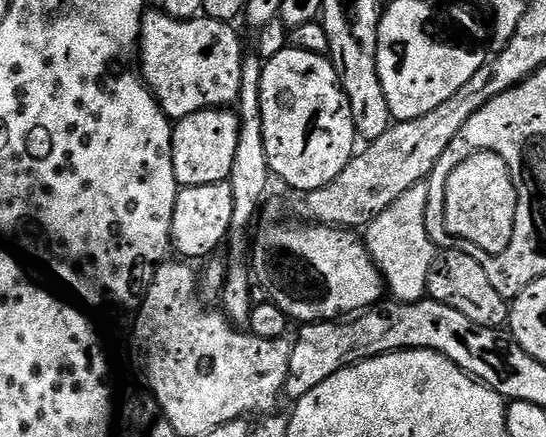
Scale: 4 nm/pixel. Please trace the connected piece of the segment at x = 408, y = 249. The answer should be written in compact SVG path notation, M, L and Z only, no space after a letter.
M425 182L412 185L408 193L396 197L392 205L369 223L365 228L364 242L379 271L384 276L385 286L395 300L413 301L427 294L426 278L434 263L436 248L424 229L424 205L428 205L428 189Z

